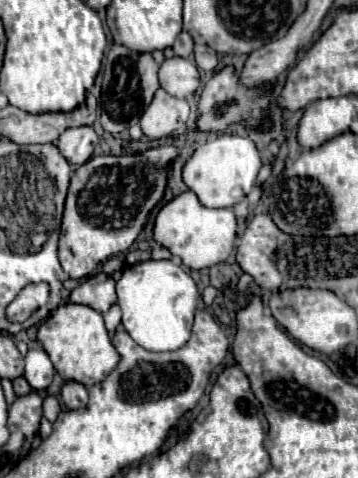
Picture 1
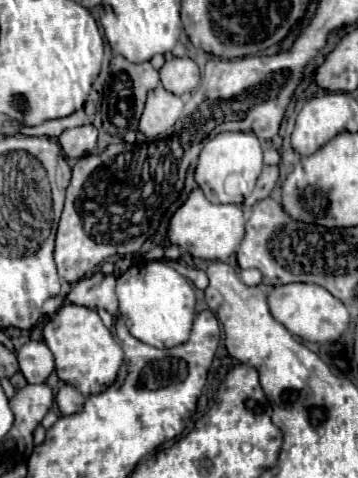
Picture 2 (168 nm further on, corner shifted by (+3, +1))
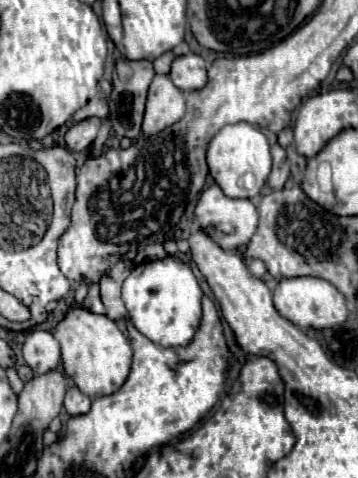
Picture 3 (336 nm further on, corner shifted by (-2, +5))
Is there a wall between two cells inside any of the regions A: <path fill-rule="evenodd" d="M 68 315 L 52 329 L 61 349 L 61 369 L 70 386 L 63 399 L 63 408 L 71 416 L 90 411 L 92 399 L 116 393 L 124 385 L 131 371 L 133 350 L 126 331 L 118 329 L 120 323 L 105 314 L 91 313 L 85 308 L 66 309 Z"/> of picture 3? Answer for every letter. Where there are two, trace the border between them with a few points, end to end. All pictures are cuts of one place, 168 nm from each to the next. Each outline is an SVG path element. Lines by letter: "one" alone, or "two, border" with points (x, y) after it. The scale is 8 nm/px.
A: two, border (70, 383), (72, 382), (91, 399)

